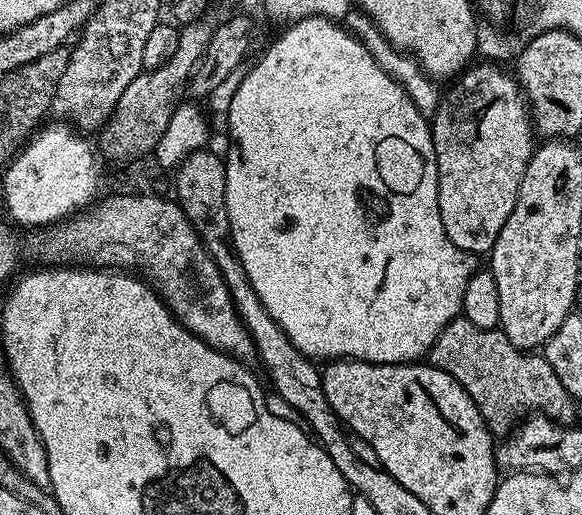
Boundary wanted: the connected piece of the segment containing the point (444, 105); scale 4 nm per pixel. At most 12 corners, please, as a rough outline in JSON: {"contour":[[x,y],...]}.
{"contour":[[469,66],[430,117],[440,228],[487,256],[534,128],[519,82]]}

